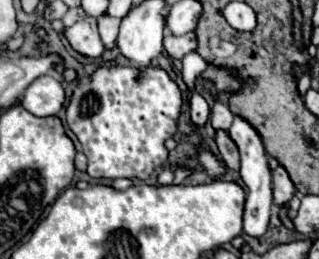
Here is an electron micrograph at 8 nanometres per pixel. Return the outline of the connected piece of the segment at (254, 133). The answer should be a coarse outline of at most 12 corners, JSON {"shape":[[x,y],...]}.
{"shape":[[236,116],[230,138],[246,184],[244,232],[268,228],[272,174],[258,130]]}

